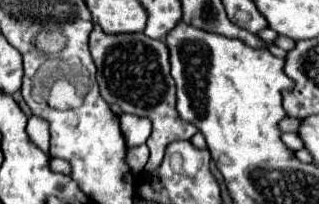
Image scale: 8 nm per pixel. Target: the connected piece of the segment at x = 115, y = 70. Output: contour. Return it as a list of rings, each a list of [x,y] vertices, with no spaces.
[[[94,25],[90,33],[90,53],[98,67],[98,85],[100,95],[108,105],[118,105],[124,113],[134,113],[138,117],[148,117],[154,125],[152,135],[146,145],[150,149],[150,159],[144,171],[152,173],[162,163],[166,145],[178,139],[192,139],[198,133],[198,127],[180,119],[176,111],[176,85],[170,75],[168,49],[164,41],[146,37],[144,33],[128,33],[108,37]]]

